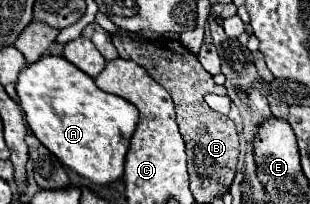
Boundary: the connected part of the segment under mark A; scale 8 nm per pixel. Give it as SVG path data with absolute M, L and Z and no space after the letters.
M44 55L36 63L26 65L16 81L16 93L18 105L24 111L24 119L32 133L36 135L36 139L50 153L54 153L66 167L74 169L78 175L98 185L108 185L124 175L124 157L138 125L138 109L132 103L128 103L122 97L104 93L102 89L96 87L92 77L88 77L68 59L56 55Z

